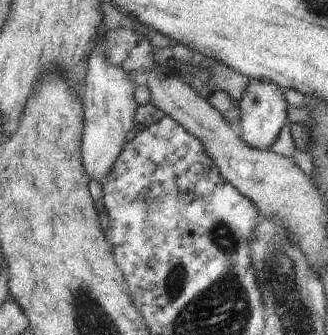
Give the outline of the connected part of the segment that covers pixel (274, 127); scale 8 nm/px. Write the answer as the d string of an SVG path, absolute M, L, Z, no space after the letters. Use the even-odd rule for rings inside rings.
M251 79L242 101L241 136L245 142L259 150L273 151L283 128L290 122L289 102L278 85L263 79Z

